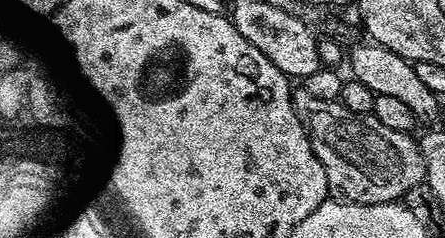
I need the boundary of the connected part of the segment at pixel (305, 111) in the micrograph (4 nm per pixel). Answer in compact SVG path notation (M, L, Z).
M304 87L293 89L293 106L307 131L313 150L327 171L330 194L338 201L350 201L360 205L378 205L388 201L400 202L416 185L425 181L425 160L421 146L410 134L403 131L390 131L383 123L374 121L372 116L347 111L340 100L315 99L311 91Z

